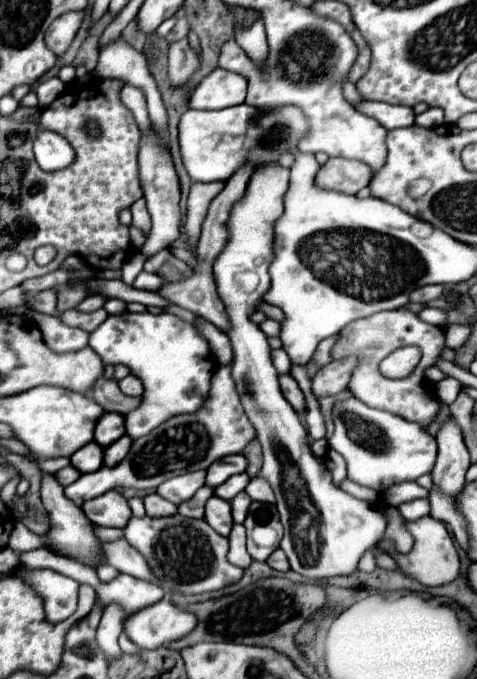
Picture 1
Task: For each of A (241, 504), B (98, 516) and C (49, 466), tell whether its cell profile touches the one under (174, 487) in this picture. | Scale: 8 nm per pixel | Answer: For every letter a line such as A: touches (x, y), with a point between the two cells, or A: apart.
A: apart
B: apart
C: apart

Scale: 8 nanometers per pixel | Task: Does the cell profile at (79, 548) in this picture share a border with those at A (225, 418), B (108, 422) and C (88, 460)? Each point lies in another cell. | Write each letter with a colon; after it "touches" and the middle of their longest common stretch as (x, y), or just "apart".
A: touches (69, 499)
B: apart
C: apart

